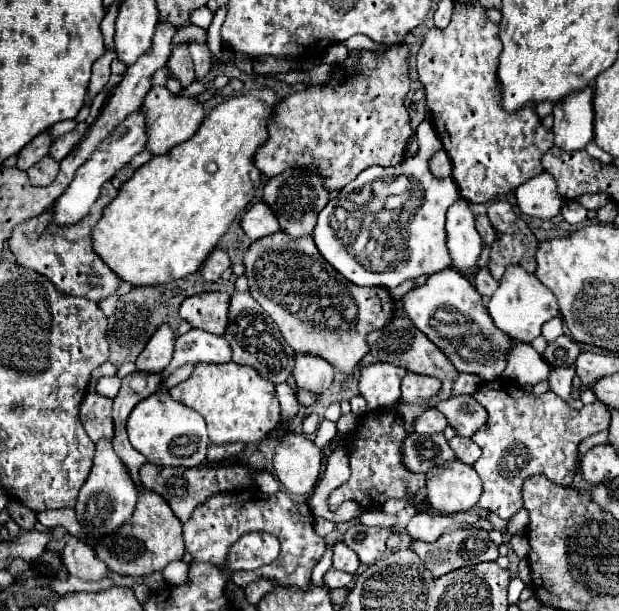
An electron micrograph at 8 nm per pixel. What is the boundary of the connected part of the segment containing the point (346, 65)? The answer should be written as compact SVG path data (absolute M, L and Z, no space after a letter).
M406 42L388 46L384 52L372 50L350 50L348 58L338 62L332 68L328 82L306 86L282 102L276 104L270 120L268 120L268 142L256 154L256 168L272 178L284 170L308 170L316 172L324 180L324 188L328 192L338 192L346 184L350 184L362 170L378 164L378 166L396 166L406 158L408 140L414 130L410 124L408 110L404 106L406 94L410 92L410 46Z

